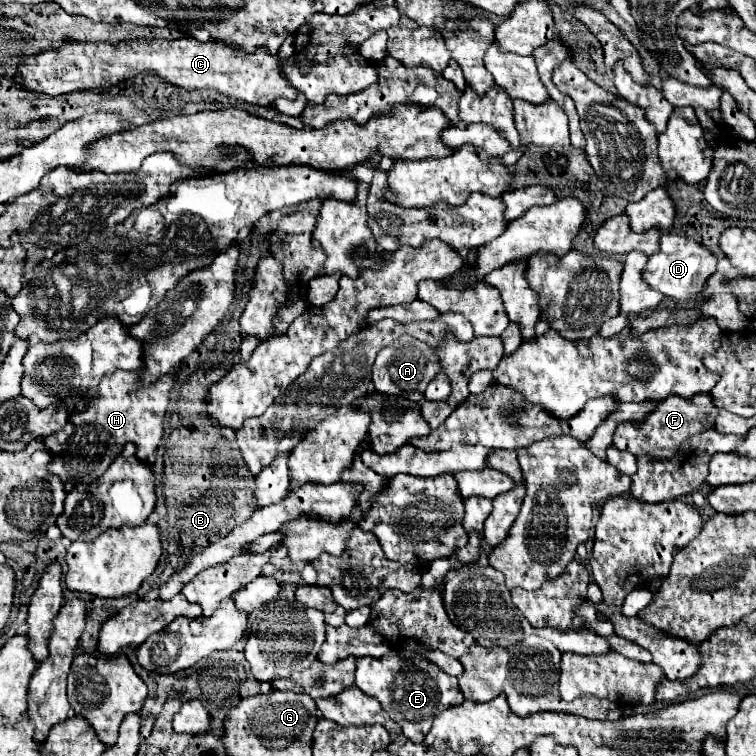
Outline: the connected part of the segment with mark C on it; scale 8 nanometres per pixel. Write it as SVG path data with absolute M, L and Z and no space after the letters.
M176 39L176 41L122 41L118 45L112 43L64 43L60 51L44 51L34 57L26 57L20 67L16 79L22 81L28 89L44 91L50 95L70 93L78 89L106 89L108 85L116 85L118 81L132 79L136 73L154 73L184 87L192 89L214 89L228 97L236 97L248 103L272 105L278 97L294 99L296 89L290 87L278 69L278 59L266 49L260 49L248 55L242 49L230 47L224 41L208 41L202 43L198 39Z

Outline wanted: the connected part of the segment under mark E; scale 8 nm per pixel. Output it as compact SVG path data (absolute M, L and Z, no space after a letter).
M388 653L380 659L358 659L356 687L362 689L366 695L376 697L380 705L388 711L388 715L402 727L404 737L414 743L420 743L424 739L424 735L432 727L434 717L440 711L452 705L460 705L464 701L456 677L446 675L440 667L420 655L404 659L396 653Z

